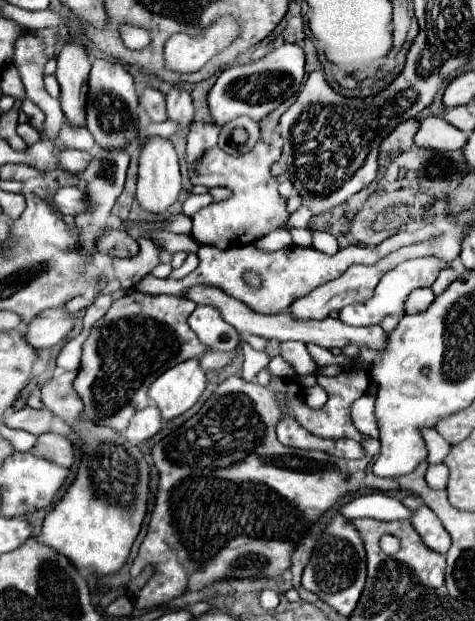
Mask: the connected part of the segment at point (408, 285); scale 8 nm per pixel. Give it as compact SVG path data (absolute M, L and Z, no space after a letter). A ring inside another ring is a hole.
M416 258L416 260L408 260L398 264L396 268L392 268L390 272L386 272L382 276L382 280L376 286L374 298L370 302L364 304L352 304L340 310L340 322L348 324L348 326L372 326L378 324L386 314L404 314L404 298L414 290L414 288L424 288L430 286L436 280L436 274L440 268L448 268L450 264L440 262L438 258Z

